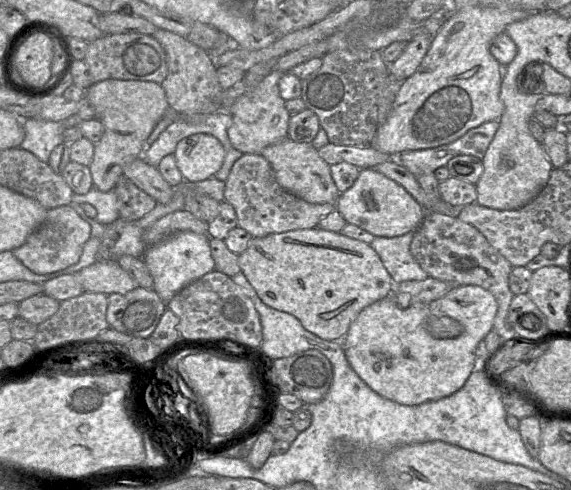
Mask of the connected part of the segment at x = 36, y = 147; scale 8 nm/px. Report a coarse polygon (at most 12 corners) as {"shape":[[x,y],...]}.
{"shape":[[22,121],[19,147],[48,163],[63,143],[64,122]]}

